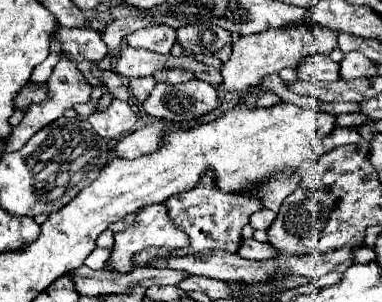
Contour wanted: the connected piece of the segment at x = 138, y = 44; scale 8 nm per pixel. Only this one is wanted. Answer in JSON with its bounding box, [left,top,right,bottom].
[126,26,176,54]

